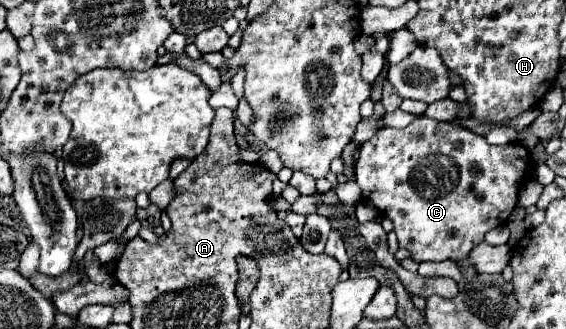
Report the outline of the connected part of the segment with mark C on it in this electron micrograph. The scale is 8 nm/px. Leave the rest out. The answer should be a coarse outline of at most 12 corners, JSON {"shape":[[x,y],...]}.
{"shape":[[417,116],[355,166],[415,262],[453,260],[505,224],[521,144]]}

